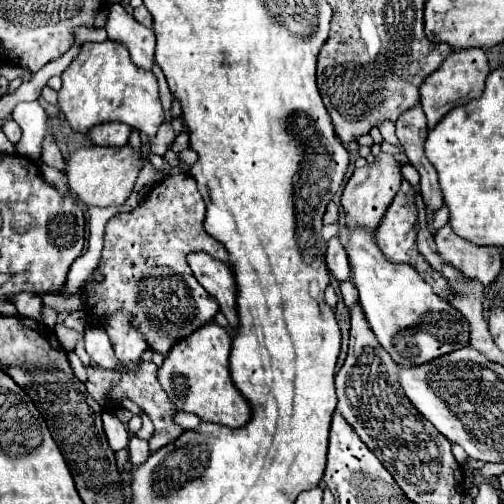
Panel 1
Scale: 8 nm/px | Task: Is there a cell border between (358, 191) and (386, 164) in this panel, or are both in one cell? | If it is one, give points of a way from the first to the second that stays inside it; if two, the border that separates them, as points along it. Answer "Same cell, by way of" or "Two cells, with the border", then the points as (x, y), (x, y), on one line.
Same cell, by way of (381, 187)

